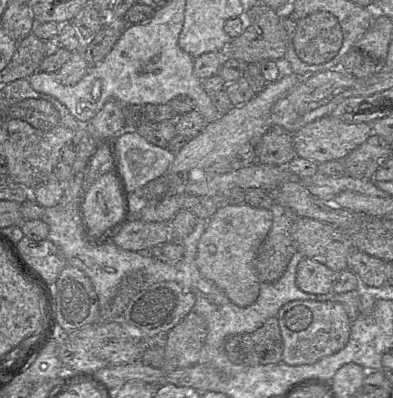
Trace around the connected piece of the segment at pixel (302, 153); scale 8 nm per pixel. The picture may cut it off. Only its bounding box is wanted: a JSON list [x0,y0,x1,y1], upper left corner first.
[293,115,373,163]

